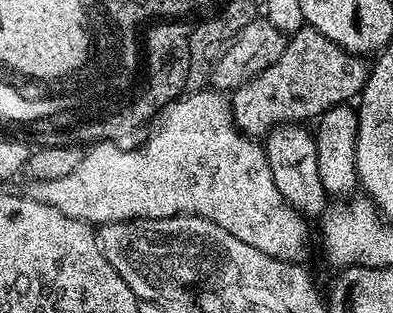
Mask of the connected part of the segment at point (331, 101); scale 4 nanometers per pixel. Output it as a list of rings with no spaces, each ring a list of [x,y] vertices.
[[[363,58],[360,65],[348,61],[346,65],[294,65],[296,61],[275,61],[271,67],[252,77],[243,87],[232,91],[234,123],[243,134],[265,137],[281,123],[314,121],[328,109],[345,104],[361,96],[362,86],[370,75],[370,67]]]

